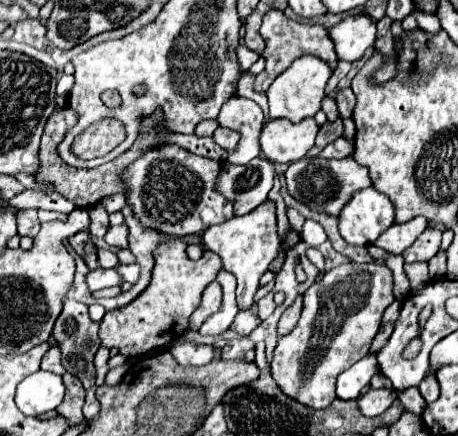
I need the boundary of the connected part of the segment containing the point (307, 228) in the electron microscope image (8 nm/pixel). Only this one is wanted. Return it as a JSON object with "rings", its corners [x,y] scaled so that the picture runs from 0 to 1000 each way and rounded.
{"rings":[[[672,502],[662,516],[659,548],[670,560],[703,560],[714,550],[714,539],[694,509]]]}

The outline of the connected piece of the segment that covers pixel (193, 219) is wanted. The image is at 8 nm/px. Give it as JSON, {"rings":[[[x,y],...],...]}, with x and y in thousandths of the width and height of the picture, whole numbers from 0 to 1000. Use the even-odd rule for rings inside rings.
{"rings":[[[362,330],[349,344],[328,344],[314,362],[301,362],[279,385],[271,399],[271,417],[279,417],[275,459],[319,523],[358,532],[367,541],[445,532],[454,518],[493,509],[511,495],[507,463],[498,463],[467,427],[480,381],[485,376],[472,367]]]}

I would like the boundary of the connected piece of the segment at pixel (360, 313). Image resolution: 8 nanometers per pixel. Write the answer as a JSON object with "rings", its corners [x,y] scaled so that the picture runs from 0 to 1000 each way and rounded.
{"rings":[[[760,601],[681,651],[664,674],[664,706],[646,752],[607,780],[590,830],[594,867],[611,894],[677,931],[712,936],[734,913],[734,867],[795,821],[830,752],[838,711],[860,693],[860,638],[843,606]]]}

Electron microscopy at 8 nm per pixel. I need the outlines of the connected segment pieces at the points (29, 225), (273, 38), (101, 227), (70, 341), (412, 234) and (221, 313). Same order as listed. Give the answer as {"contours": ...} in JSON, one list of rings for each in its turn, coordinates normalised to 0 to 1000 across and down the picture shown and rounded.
{"contours":[[[[66,477],[66,482],[44,482],[39,486],[39,537],[44,541],[66,541],[74,546],[74,537],[83,537],[87,528],[87,505],[83,505],[83,482]]],[[[590,23],[581,37],[576,37],[576,50],[572,50],[572,64],[568,64],[568,78],[572,87],[581,92],[581,110],[576,110],[576,133],[581,133],[581,156],[576,165],[568,165],[559,174],[559,188],[555,188],[555,202],[563,211],[581,211],[585,197],[594,193],[594,183],[616,170],[638,142],[642,133],[655,133],[664,124],[681,124],[681,128],[694,128],[712,142],[721,142],[725,156],[734,156],[734,119],[729,119],[729,101],[716,83],[716,73],[703,64],[703,60],[690,60],[690,55],[651,55],[633,41],[624,41],[624,32],[616,23]]],[[[210,468],[201,477],[192,477],[192,491],[197,491],[197,537],[205,546],[223,546],[231,537],[231,528],[240,523],[240,509],[236,509],[236,486],[223,468]]],[[[144,688],[140,693],[140,706],[118,743],[118,761],[114,771],[127,780],[127,794],[135,803],[135,835],[144,844],[144,853],[157,853],[166,858],[183,890],[188,890],[188,927],[183,927],[183,959],[201,963],[214,945],[218,945],[218,922],[210,913],[210,858],[205,858],[205,812],[210,803],[218,798],[218,775],[214,775],[214,743],[197,734],[192,725],[192,702],[179,697],[179,693],[166,693],[166,688]]],[[[908,495],[895,509],[882,514],[856,514],[838,537],[830,537],[830,546],[817,555],[821,564],[856,578],[856,583],[873,583],[882,578],[891,564],[900,564],[900,555],[934,523],[934,505],[926,495]]],[[[480,619],[472,642],[480,647],[487,667],[485,706],[463,720],[432,757],[437,771],[476,771],[485,761],[493,761],[511,734],[511,725],[520,720],[520,697],[515,697],[515,638],[493,624],[493,619]]]]}

